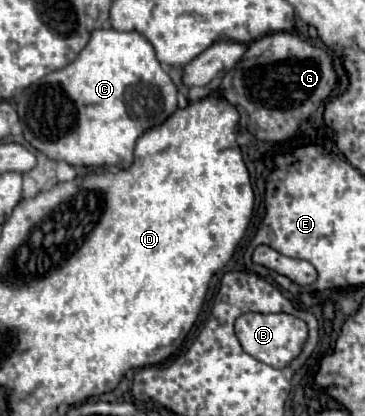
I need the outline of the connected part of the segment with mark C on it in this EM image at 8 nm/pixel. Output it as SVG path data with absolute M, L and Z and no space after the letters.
M114 28L94 30L86 48L74 64L58 72L50 72L42 80L24 90L16 104L24 138L52 160L64 160L72 166L116 166L128 168L134 160L134 144L146 128L154 128L166 120L176 108L176 86L168 72L156 60L152 44L140 32L118 32Z

